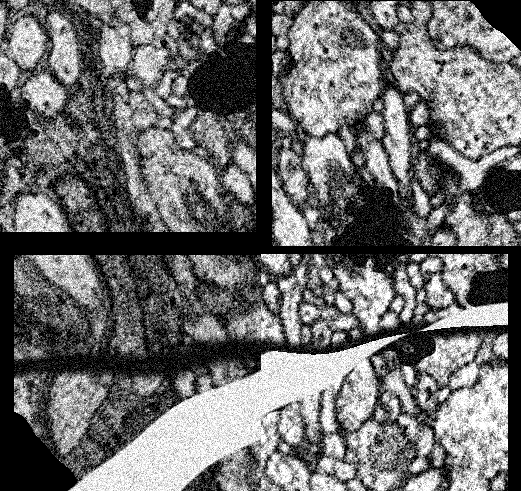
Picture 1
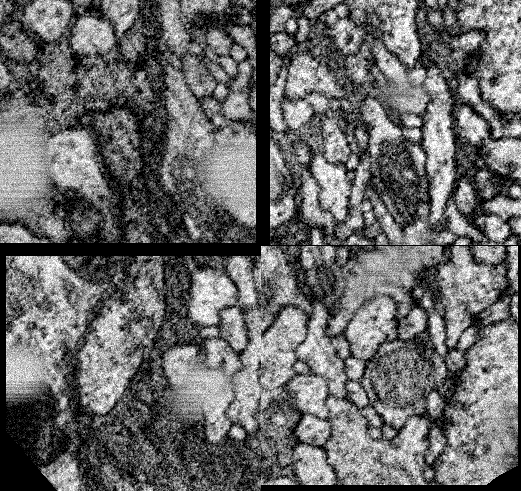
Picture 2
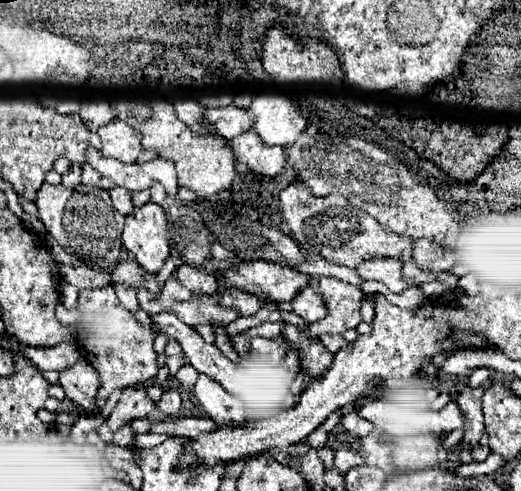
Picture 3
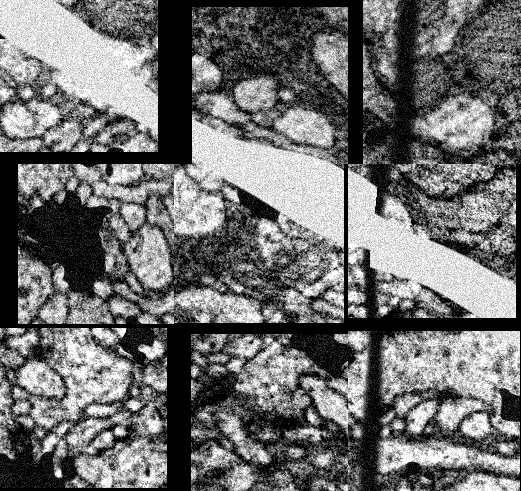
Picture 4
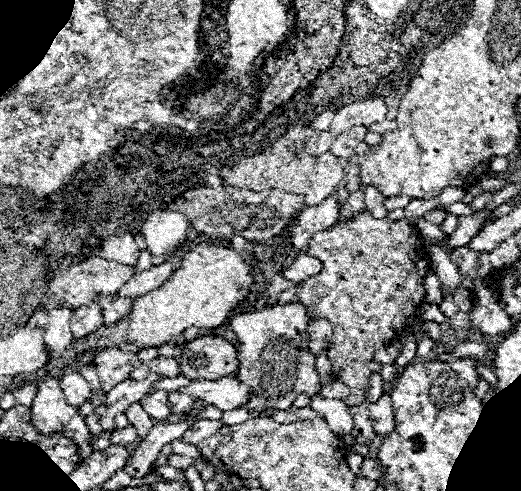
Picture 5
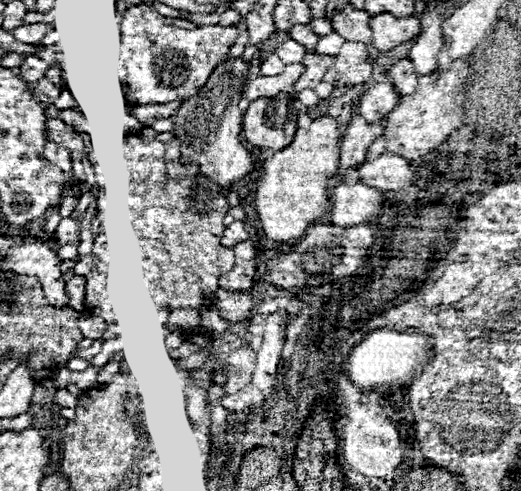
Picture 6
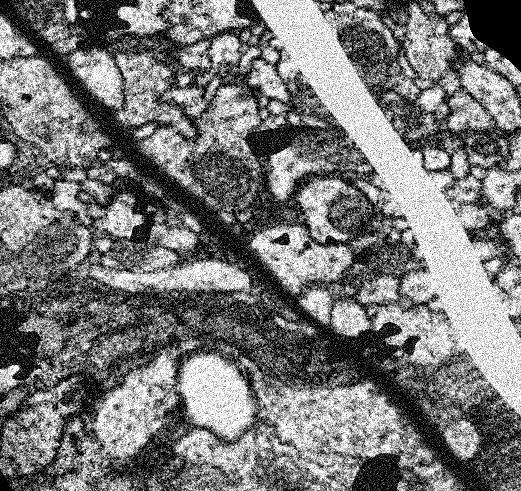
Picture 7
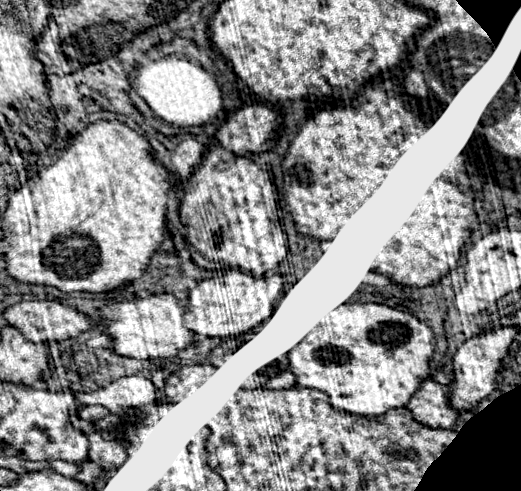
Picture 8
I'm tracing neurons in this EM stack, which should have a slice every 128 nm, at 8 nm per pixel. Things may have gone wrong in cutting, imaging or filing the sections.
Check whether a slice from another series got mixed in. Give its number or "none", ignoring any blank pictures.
8

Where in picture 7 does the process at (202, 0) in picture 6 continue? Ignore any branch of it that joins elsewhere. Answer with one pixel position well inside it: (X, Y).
(498, 98)

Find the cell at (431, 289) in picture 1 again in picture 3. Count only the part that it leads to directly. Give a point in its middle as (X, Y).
(171, 402)

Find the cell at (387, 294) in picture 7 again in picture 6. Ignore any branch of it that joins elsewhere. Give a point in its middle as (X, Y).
(354, 143)

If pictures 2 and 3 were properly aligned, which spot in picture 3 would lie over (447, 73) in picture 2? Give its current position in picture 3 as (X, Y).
(314, 449)

